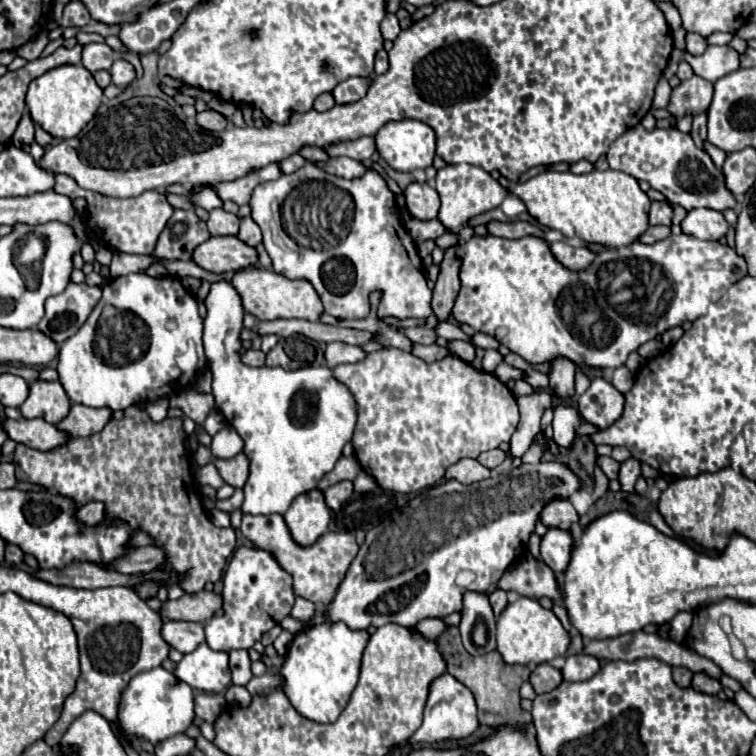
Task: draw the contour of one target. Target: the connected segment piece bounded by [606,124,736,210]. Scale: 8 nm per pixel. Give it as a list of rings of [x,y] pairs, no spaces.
[[[636,124],[624,136],[616,138],[606,154],[610,168],[622,170],[636,180],[646,180],[652,188],[660,190],[672,204],[678,204],[686,210],[692,208],[734,208],[736,200],[724,186],[722,172],[712,164],[710,156],[696,148],[690,134],[682,134],[678,128],[654,128],[646,130],[642,124]]]

